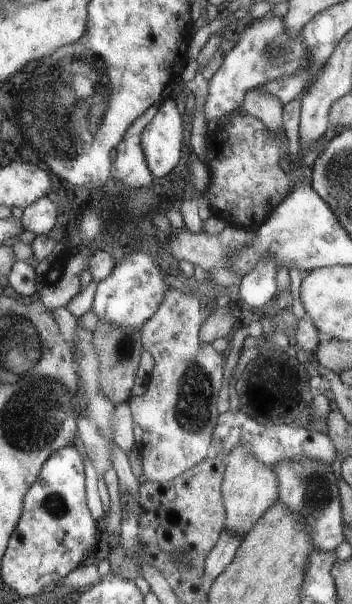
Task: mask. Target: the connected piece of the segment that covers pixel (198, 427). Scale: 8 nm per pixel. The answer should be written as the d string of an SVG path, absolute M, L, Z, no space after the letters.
M169 288L163 296L162 304L154 314L141 325L142 343L153 357L154 365L145 380L145 391L131 397L127 409L134 424L142 430L139 447L141 472L149 482L167 482L178 474L197 465L207 456L209 438L213 426L217 426L217 390L221 386L221 353L212 348L211 342L198 339L198 332L207 317L211 314L209 302L201 302L195 294L184 293L175 288Z

